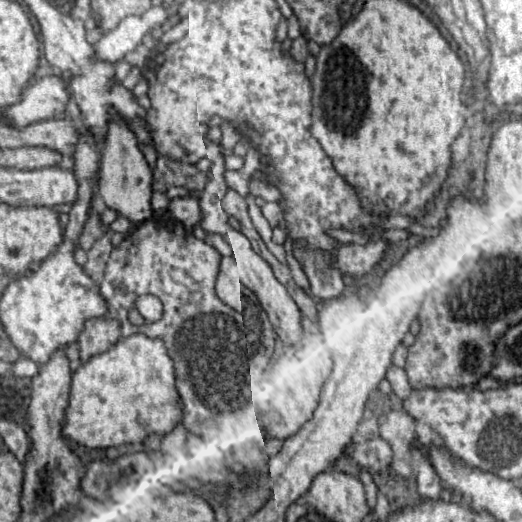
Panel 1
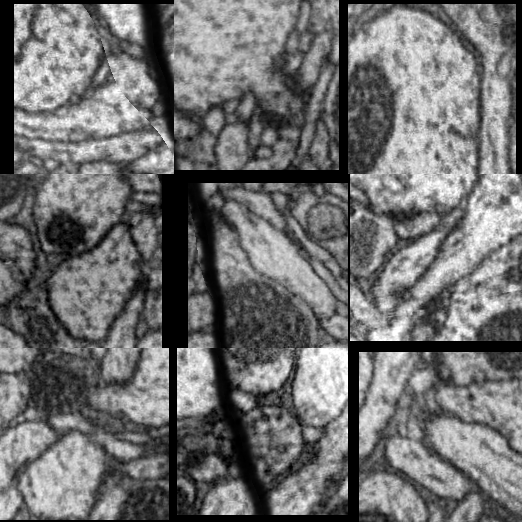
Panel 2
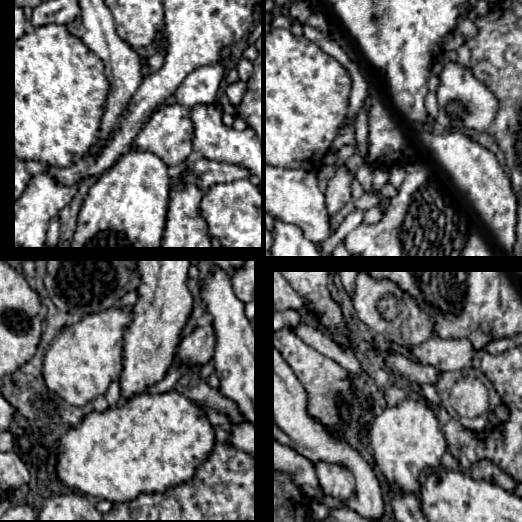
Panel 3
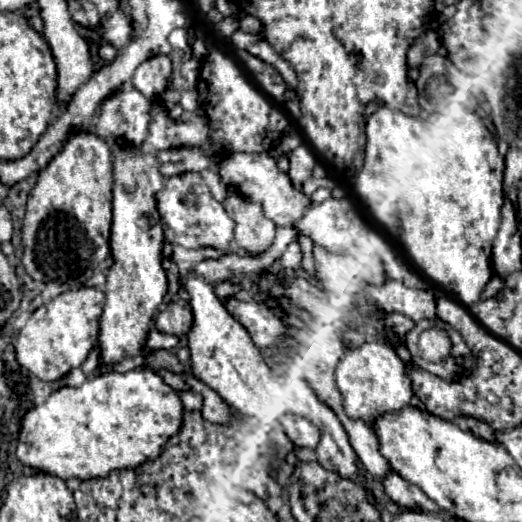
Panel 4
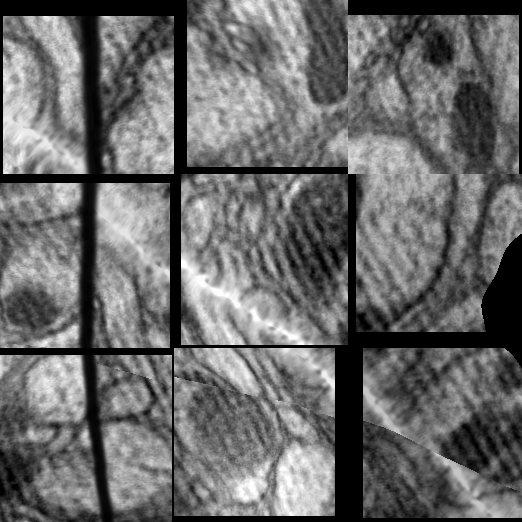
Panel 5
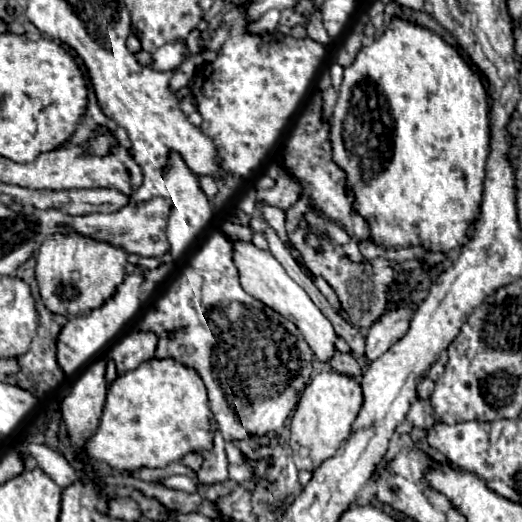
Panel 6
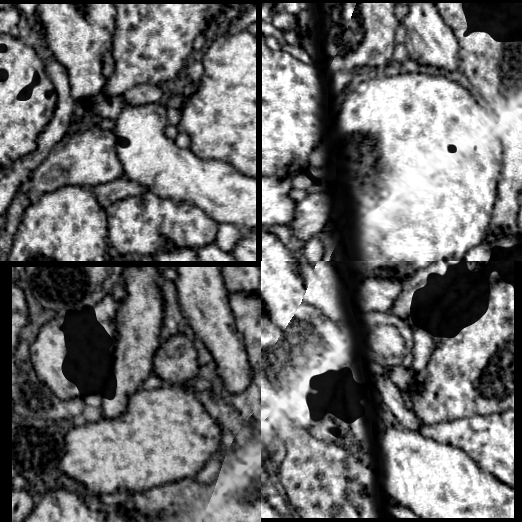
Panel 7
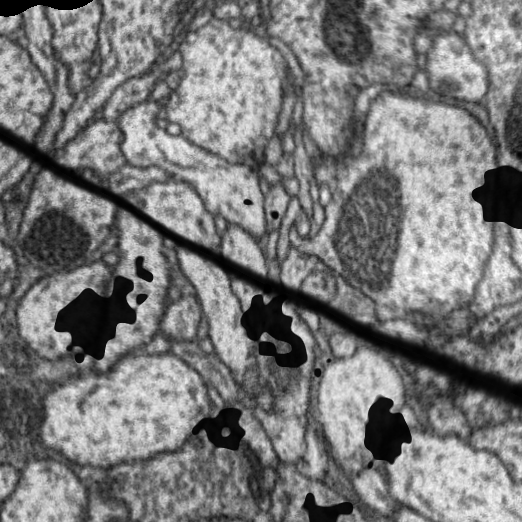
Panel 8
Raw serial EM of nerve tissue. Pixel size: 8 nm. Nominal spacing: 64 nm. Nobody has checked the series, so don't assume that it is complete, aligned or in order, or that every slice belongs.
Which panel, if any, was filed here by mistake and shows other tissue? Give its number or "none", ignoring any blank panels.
none

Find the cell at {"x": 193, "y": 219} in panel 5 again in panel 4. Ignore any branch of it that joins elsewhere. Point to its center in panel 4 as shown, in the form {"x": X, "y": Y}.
{"x": 302, "y": 159}

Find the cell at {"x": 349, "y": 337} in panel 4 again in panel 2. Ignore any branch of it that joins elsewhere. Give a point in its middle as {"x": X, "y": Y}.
{"x": 341, "y": 328}

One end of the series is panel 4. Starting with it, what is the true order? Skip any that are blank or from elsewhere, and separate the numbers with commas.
4, 3, 8, 7, 5, 2, 6, 1

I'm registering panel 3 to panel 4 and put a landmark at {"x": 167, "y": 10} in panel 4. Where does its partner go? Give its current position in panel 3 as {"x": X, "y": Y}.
{"x": 214, "y": 24}

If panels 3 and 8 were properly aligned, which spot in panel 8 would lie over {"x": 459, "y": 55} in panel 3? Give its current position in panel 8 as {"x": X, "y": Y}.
{"x": 459, "y": 36}

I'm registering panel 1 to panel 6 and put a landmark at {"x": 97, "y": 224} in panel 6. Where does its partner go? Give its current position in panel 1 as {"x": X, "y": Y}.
{"x": 41, "y": 181}

